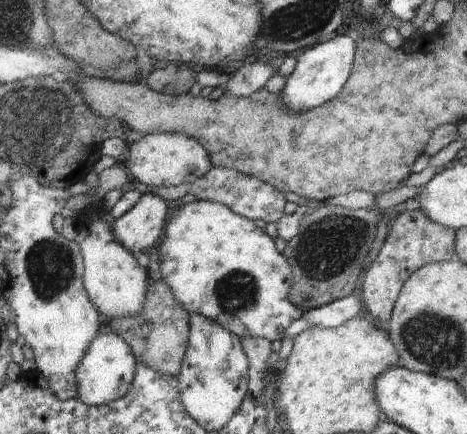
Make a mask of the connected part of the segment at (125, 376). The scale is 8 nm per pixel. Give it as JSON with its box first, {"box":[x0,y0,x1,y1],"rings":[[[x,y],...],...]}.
{"box":[75,332,137,406],"rings":[[[113,332],[97,334],[75,370],[78,398],[88,406],[117,401],[130,390],[137,364],[131,348],[121,337]]]}

